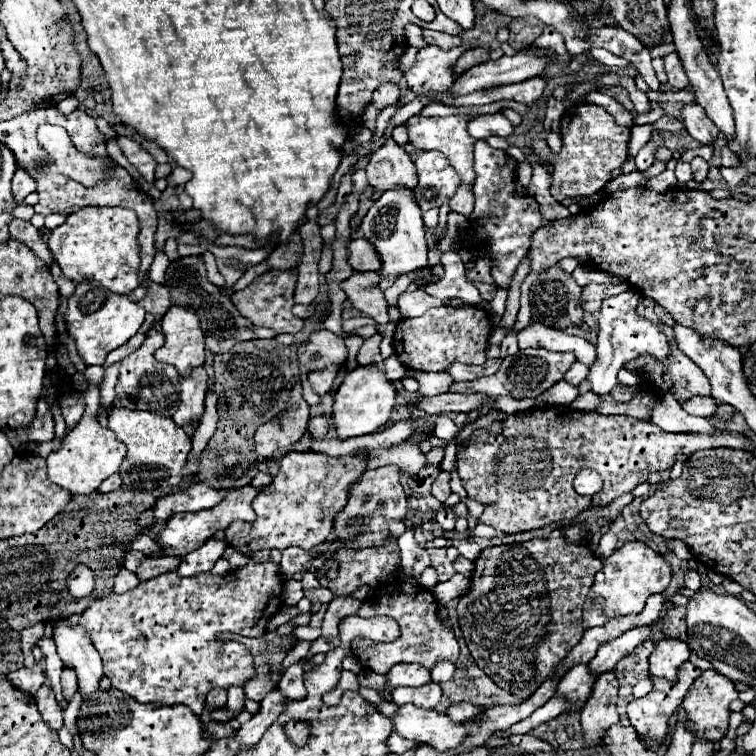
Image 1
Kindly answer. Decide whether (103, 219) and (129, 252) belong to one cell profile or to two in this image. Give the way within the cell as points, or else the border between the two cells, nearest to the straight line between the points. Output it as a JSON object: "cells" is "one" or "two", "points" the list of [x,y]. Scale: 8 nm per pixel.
{"cells":"one","points":[[113,234]]}

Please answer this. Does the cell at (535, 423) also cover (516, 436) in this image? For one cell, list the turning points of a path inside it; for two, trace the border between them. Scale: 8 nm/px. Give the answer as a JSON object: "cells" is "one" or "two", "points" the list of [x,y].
{"cells":"one","points":[[526,431]]}

